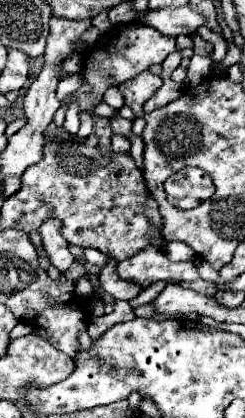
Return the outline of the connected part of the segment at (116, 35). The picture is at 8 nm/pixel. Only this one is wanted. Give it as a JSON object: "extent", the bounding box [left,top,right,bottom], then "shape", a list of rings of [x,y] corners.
{"extent":[63,22,175,154],"shape":[[[133,22],[119,24],[119,26],[111,28],[109,32],[101,34],[99,44],[85,50],[83,62],[79,68],[79,76],[81,76],[83,84],[79,86],[75,96],[67,96],[63,100],[63,106],[67,108],[69,102],[75,98],[79,104],[79,112],[89,112],[93,116],[93,130],[99,138],[99,150],[107,150],[107,154],[109,154],[111,152],[111,136],[113,136],[113,130],[109,126],[109,118],[101,118],[101,116],[93,114],[93,108],[103,100],[105,90],[135,78],[139,72],[147,70],[153,64],[161,64],[173,50],[175,50],[175,38],[161,34],[151,26],[139,26]]]}

